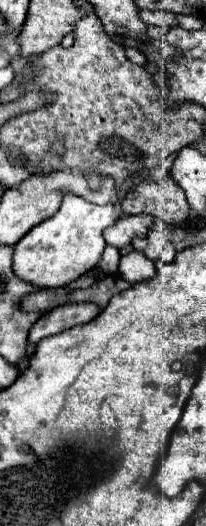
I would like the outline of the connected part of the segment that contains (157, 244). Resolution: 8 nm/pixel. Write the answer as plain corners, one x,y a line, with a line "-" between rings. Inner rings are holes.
149,230
149,234
145,238
135,238
131,242
131,246
139,252
143,252
147,258
159,262
165,258
165,262
171,262
175,256
175,248
173,244
157,230

